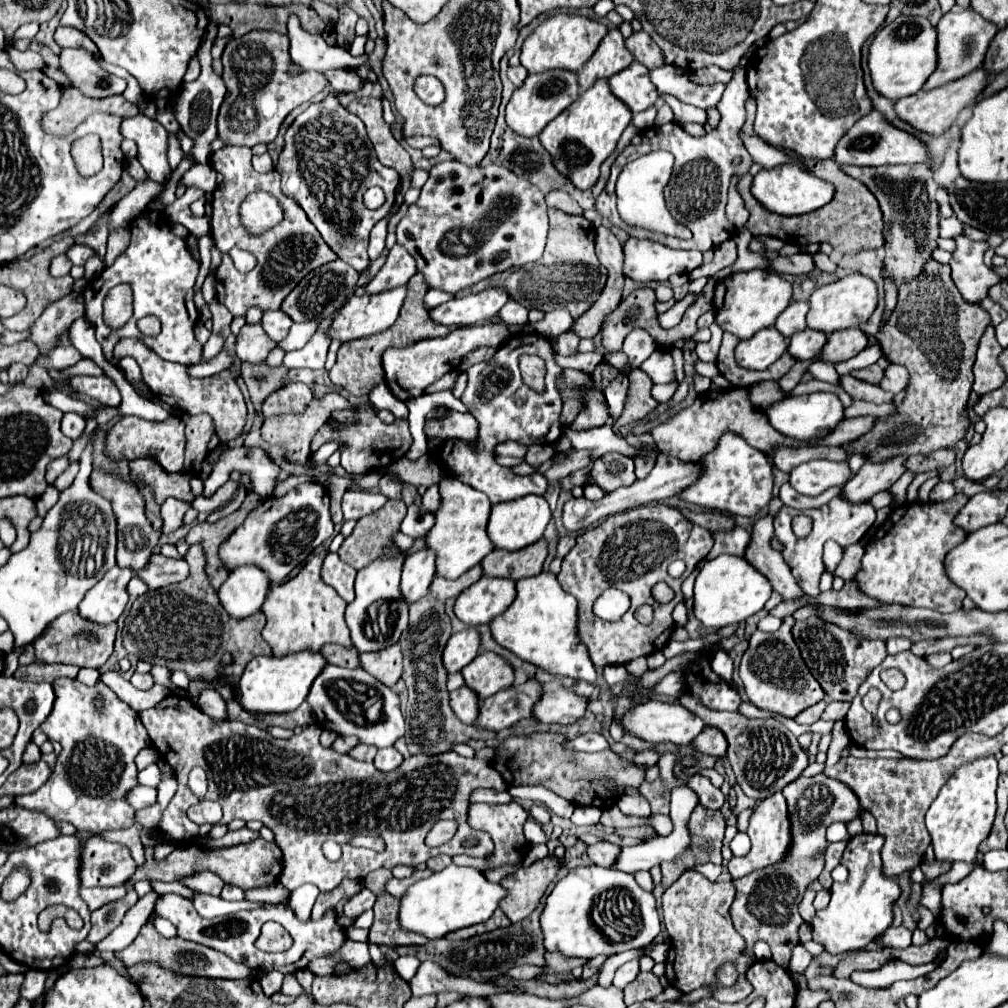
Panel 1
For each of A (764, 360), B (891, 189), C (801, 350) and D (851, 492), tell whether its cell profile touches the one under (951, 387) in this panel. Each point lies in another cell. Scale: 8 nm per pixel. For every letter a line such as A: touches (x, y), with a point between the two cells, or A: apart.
A: apart
B: touches (916, 277)
C: apart
D: touches (888, 458)

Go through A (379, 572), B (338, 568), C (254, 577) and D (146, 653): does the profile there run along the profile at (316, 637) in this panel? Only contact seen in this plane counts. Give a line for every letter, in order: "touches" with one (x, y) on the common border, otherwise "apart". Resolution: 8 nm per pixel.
A: touches (347, 625)
B: touches (327, 583)
C: touches (265, 597)
D: touches (261, 633)

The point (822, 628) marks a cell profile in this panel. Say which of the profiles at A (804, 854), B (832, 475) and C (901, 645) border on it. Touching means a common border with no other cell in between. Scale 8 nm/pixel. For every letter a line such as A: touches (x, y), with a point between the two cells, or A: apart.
A: apart
B: apart
C: touches (885, 649)

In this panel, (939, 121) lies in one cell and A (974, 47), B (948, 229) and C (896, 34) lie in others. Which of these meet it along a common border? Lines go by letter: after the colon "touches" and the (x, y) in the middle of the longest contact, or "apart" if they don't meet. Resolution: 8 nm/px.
A: touches (951, 81)
B: apart
C: touches (907, 95)

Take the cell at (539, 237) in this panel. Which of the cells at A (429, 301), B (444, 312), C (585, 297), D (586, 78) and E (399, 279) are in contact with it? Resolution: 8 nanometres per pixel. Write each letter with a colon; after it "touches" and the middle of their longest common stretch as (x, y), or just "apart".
A: touches (440, 291)
B: touches (460, 294)
C: touches (543, 247)
D: apart
E: touches (409, 254)

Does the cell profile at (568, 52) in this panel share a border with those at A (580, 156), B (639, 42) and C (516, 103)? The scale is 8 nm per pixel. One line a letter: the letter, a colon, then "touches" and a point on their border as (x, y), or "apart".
A: apart
B: apart
C: touches (552, 69)

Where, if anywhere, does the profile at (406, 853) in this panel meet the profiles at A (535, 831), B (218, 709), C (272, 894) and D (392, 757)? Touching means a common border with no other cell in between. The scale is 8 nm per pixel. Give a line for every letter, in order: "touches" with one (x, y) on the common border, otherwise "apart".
A: apart
B: touches (209, 715)
C: touches (284, 887)
D: touches (386, 771)

